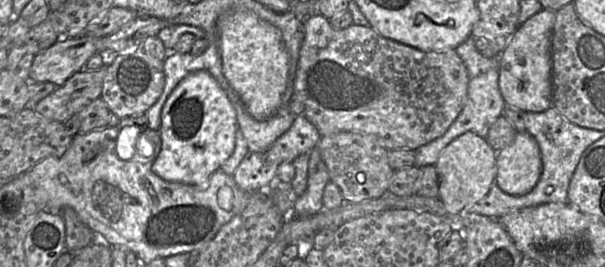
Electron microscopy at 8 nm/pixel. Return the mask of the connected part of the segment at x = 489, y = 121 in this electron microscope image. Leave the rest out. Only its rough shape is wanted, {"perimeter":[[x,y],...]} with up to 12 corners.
{"perimeter":[[469,36],[455,50],[471,78],[464,107],[441,137],[415,150],[414,166],[435,165],[466,132],[485,138],[506,103],[499,58]]}

